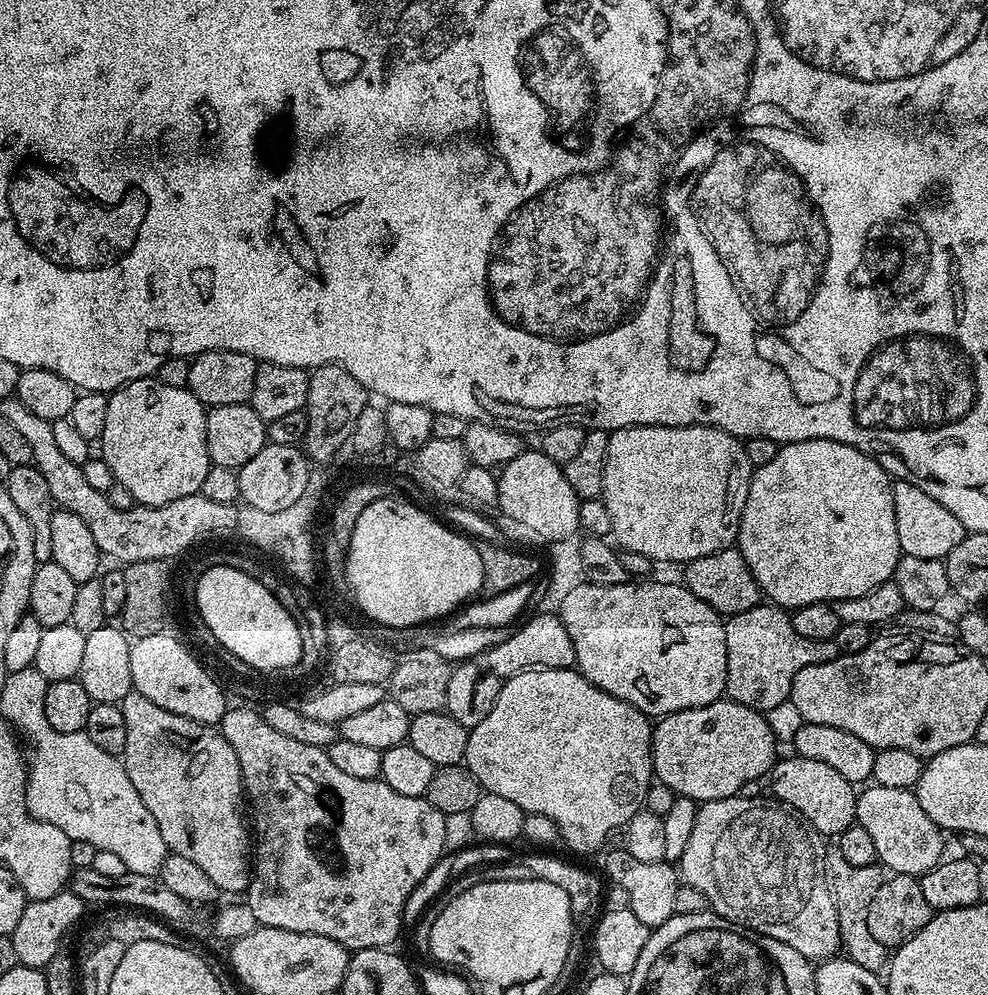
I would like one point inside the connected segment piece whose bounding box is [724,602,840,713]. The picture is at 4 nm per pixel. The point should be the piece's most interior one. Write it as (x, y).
(763, 651)

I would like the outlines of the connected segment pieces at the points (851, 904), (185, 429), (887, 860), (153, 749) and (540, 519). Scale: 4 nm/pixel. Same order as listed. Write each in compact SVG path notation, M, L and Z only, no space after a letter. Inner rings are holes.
M832 846L824 853L824 870L828 878L828 888L832 891L834 910L838 910L840 947L843 955L847 959L858 962L858 966L866 966L866 970L879 973L885 967L890 952L889 949L882 946L882 942L878 942L878 938L874 938L874 934L870 934L870 930L866 926L866 914L870 914L870 902L874 902L874 894L878 894L878 886L884 884L886 879L885 869L876 864L871 864L870 866L850 866L850 862L846 862L846 858L842 858L839 847Z
M158 378L124 384L108 396L106 430L102 430L99 455L110 466L116 483L130 490L133 501L145 508L157 508L178 498L197 495L210 467L206 446L206 405L187 388L166 386Z
M873 783L868 787L863 789L865 792L861 791L857 795L856 823L862 826L862 830L868 831L871 840L874 841L877 861L889 873L899 874L901 876L914 876L917 878L930 871L935 864L939 864L945 855L944 840L940 837L943 836L942 830L930 818L930 814L926 814L926 810L922 810L922 802L918 802L915 791L911 788L893 790L891 786L882 786L878 783Z
M136 691L126 694L126 698L122 701L122 707L126 714L126 750L122 757L124 769L128 772L130 782L134 782L134 790L138 790L138 798L142 798L146 810L150 810L150 814L154 814L154 822L158 822L158 830L162 830L162 842L166 842L168 852L177 852L182 854L182 858L190 858L190 862L196 863L210 878L210 882L214 882L214 886L220 888L221 893L247 893L248 884L252 880L254 856L250 851L250 824L249 821L248 824L244 821L244 808L246 812L244 779L242 778L242 770L238 766L238 754L234 754L234 746L230 746L230 742L226 742L224 735L213 725L199 724L190 718L170 714L170 710L162 710L162 706L154 706L154 702L150 702L150 698L146 698Z
M522 450L518 458L499 469L496 508L504 511L514 523L529 528L536 536L541 536L545 542L570 539L580 532L580 502L574 490L570 490L570 482L566 482L563 467L538 450Z

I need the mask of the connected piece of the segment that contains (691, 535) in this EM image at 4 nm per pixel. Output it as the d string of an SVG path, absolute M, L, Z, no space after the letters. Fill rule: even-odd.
M640 424L637 428L620 428L608 437L602 497L610 513L615 543L625 552L646 554L654 562L665 560L679 566L733 547L740 534L740 519L753 471L743 443L721 428L708 428L704 424L681 428Z

